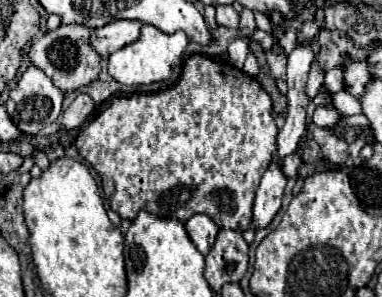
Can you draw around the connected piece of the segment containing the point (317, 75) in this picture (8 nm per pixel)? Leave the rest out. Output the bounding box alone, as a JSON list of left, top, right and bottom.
[307,62,325,100]

